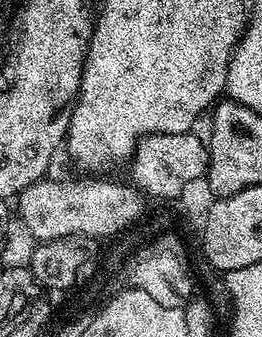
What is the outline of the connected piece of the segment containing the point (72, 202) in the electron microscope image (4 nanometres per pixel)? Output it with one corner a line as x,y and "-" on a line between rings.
43,178
23,188
16,196
16,212
22,215
26,228
35,236
35,241
65,241
66,236
76,232
88,234
98,224
106,224
110,220
110,208
114,208
114,200
106,196
106,188
110,188
113,179
99,180
50,180

